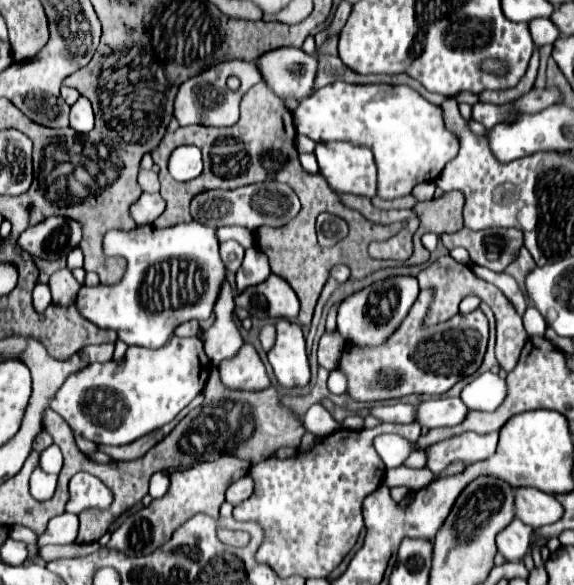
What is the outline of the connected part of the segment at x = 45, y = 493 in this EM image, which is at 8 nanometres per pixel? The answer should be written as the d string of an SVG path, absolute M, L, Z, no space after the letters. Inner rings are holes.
M35 468L31 474L31 496L35 500L51 500L57 488L57 476L45 474L41 468Z

